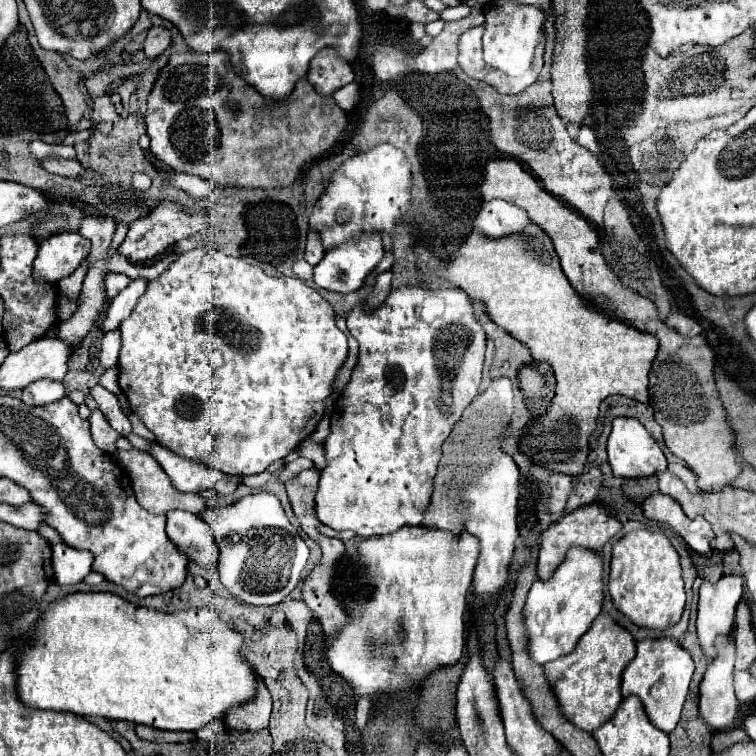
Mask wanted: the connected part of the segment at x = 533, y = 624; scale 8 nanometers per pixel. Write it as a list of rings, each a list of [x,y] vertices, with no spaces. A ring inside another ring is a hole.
[[[568,550],[564,562],[546,582],[536,580],[532,584],[522,610],[532,662],[546,664],[570,654],[580,636],[590,628],[592,620],[600,614],[602,598],[602,558],[590,550]]]

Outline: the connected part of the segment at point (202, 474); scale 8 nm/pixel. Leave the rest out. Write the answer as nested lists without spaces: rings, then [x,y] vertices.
[[[152,444],[152,456],[160,462],[168,478],[172,480],[172,486],[178,492],[200,492],[206,488],[212,488],[220,478],[226,474],[220,474],[216,470],[208,470],[208,466],[200,466],[198,462],[184,460],[170,450],[164,450],[160,444]]]

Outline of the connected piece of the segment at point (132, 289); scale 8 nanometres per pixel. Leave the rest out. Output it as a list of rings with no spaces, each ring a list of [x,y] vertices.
[[[136,278],[128,284],[128,288],[124,288],[124,292],[120,292],[118,296],[112,298],[108,318],[104,320],[104,332],[116,330],[120,326],[120,322],[124,318],[128,318],[128,314],[134,310],[138,298],[146,292],[146,288],[148,288],[148,282],[144,278]]]

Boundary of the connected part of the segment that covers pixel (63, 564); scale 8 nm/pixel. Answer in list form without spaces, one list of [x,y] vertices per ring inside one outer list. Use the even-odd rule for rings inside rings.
[[[64,542],[52,546],[54,580],[60,586],[82,582],[86,578],[86,574],[92,570],[92,562],[94,562],[94,558],[88,550],[70,548]]]

